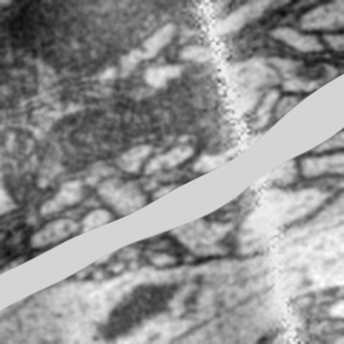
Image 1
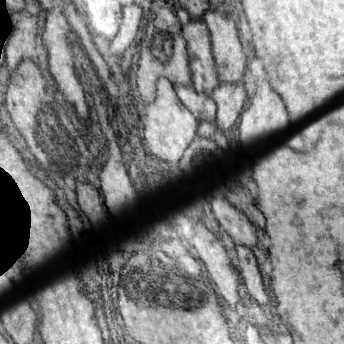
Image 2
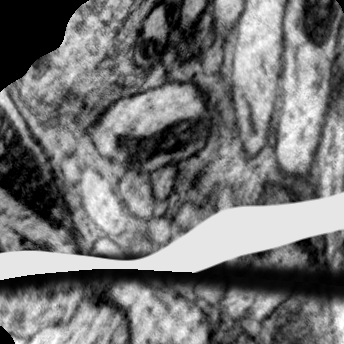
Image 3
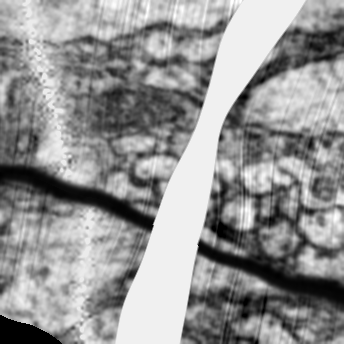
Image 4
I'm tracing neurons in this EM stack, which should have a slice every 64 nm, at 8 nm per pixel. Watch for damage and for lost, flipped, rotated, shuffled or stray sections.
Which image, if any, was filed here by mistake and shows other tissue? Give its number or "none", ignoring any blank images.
3

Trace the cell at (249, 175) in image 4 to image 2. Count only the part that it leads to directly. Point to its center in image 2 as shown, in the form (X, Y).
(168, 129)

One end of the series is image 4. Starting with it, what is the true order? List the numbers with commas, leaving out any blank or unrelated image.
4, 2, 1

